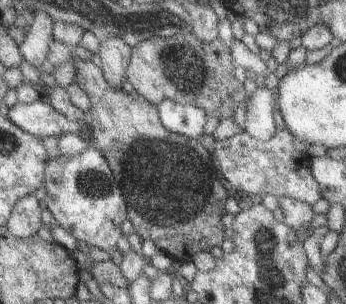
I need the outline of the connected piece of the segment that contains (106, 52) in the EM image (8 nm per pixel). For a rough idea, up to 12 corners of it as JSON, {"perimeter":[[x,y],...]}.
{"perimeter":[[119,37],[99,42],[103,78],[122,89],[131,47]]}

